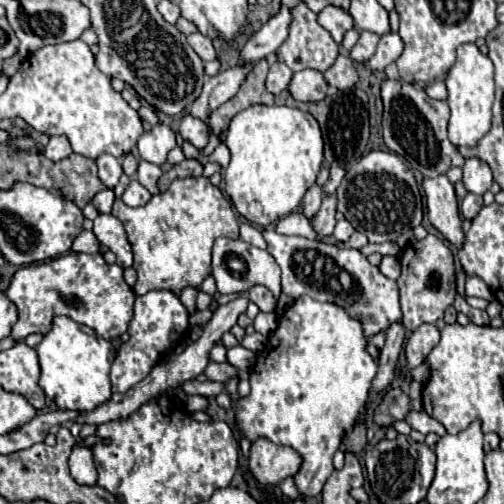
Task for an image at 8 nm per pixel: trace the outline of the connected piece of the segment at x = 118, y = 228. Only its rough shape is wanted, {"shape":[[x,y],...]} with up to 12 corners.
{"shape":[[112,214],[94,220],[96,238],[132,266],[132,248],[122,222]]}

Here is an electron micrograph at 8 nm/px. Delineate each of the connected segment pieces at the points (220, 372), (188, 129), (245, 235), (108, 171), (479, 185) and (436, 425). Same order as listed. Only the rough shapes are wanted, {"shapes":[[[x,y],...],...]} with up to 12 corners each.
{"shapes":[[[210,362],[204,374],[209,381],[228,382],[236,368],[228,362]],[[182,118],[178,132],[200,150],[208,144],[202,120]],[[240,224],[240,238],[252,246],[266,248],[256,226]],[[104,154],[96,160],[98,178],[110,190],[122,176],[120,158]],[[468,158],[462,172],[466,192],[482,196],[492,172],[482,160]],[[410,412],[406,416],[414,430],[422,434],[446,434],[444,426],[432,416]]]}

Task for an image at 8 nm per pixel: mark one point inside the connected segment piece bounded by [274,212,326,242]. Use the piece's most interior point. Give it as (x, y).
(296, 224)

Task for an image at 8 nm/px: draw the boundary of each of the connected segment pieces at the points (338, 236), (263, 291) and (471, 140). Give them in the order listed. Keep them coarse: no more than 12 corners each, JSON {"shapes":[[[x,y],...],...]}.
{"shapes":[[[346,219],[337,221],[333,237],[347,241],[355,228]],[[252,286],[246,292],[262,312],[274,312],[276,300],[268,288]],[[476,44],[450,68],[448,136],[476,146],[492,126],[494,66]]]}

